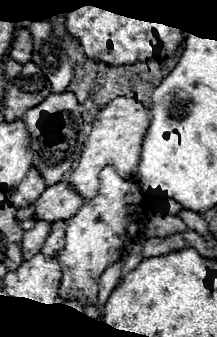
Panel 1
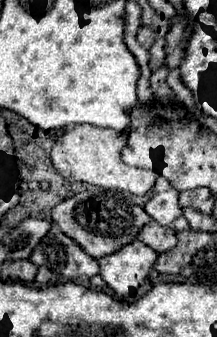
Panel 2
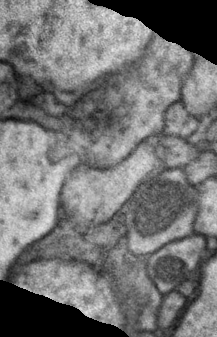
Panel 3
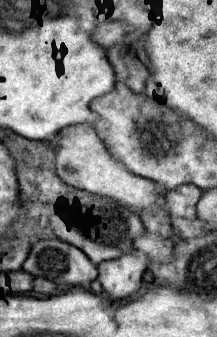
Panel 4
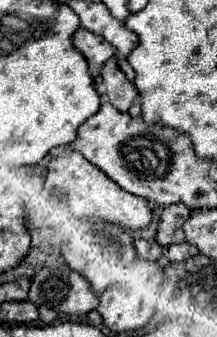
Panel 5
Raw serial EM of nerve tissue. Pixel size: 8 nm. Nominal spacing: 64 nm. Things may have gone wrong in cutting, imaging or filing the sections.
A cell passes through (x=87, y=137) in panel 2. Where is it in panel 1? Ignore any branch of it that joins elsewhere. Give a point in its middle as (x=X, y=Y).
(x=118, y=129)

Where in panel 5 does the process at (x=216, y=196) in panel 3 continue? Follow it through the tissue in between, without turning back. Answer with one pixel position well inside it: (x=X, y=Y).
(x=129, y=308)

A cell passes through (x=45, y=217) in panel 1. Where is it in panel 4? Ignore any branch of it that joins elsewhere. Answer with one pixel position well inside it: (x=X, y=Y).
(x=160, y=225)

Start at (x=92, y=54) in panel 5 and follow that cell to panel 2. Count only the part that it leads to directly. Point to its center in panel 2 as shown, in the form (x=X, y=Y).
(x=147, y=36)

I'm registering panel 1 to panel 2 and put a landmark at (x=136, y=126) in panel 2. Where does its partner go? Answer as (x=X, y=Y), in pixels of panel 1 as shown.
(x=139, y=187)

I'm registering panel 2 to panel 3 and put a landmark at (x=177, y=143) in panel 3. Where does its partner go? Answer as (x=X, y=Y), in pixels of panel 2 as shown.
(x=172, y=209)

